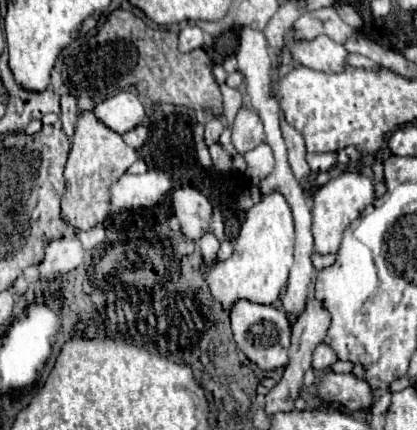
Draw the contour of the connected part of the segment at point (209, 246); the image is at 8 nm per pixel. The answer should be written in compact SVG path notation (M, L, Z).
M208 232L208 234L202 236L202 240L200 240L198 244L200 244L200 252L202 252L204 262L206 262L210 268L214 268L214 266L218 264L218 248L220 248L220 242L216 240L214 234Z

